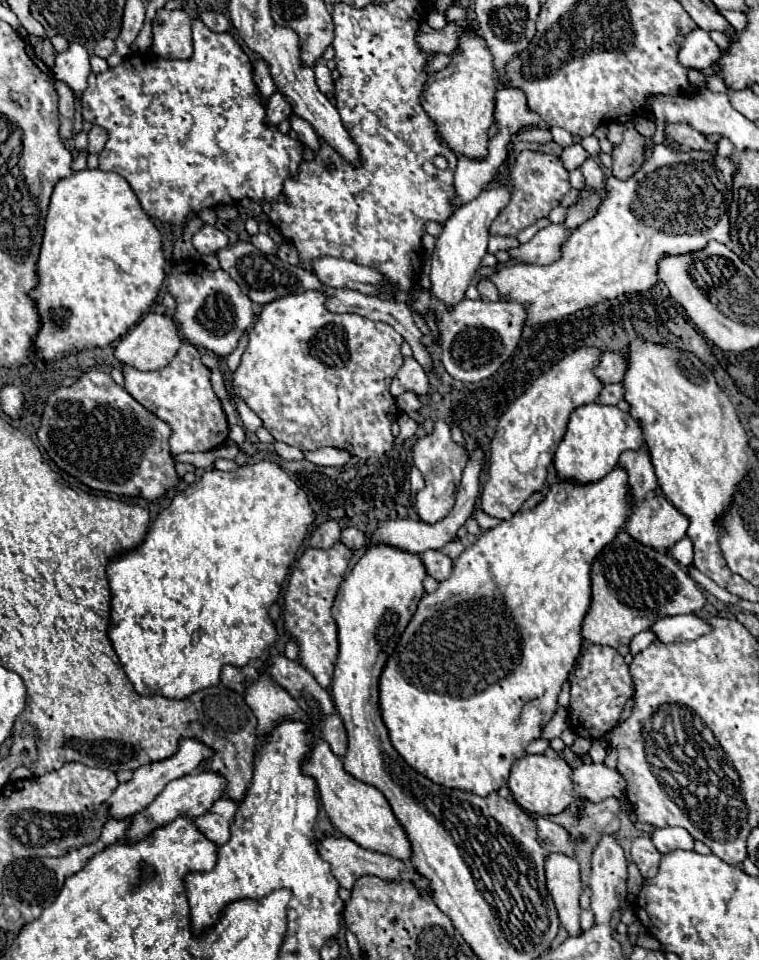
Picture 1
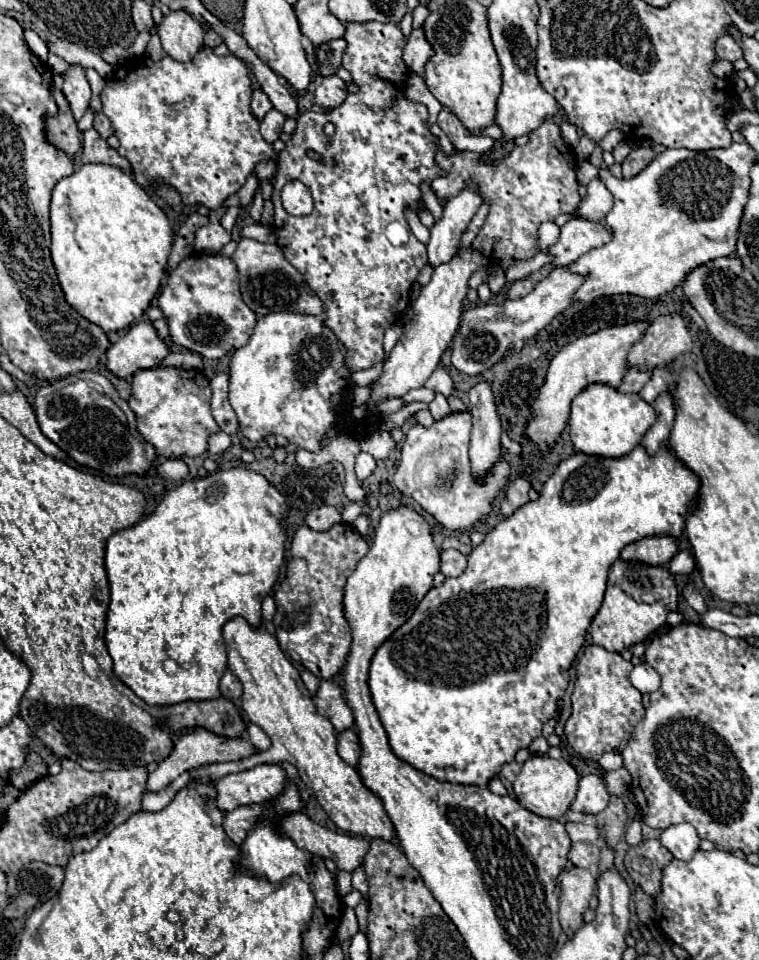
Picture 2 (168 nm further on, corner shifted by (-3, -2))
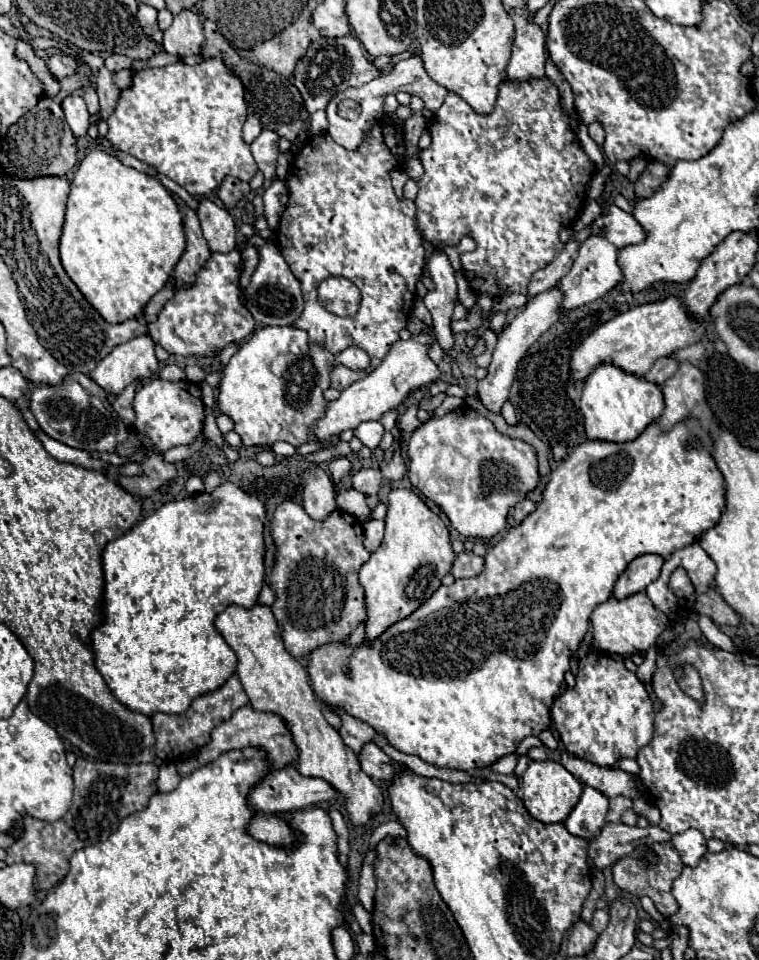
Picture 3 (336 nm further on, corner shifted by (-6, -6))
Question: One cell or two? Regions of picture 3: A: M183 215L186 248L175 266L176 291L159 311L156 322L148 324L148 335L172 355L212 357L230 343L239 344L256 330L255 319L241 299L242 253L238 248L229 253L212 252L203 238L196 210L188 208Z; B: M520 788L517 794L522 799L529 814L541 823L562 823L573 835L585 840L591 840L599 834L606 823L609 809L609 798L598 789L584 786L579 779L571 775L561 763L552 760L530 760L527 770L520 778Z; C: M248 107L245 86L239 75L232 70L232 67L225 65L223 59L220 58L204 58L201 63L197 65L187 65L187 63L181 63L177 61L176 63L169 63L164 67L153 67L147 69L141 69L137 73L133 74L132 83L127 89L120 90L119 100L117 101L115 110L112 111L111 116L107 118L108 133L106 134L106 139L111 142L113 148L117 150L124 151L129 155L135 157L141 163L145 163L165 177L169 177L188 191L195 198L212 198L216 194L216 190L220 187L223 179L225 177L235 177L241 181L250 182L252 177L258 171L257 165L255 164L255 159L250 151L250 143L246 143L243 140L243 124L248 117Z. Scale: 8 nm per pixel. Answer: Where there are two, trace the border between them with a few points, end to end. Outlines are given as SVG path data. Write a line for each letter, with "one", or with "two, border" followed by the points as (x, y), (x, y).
A: two, border (211, 251), (205, 262), (198, 269), (190, 285), (176, 288)
B: two, border (584, 786), (578, 801), (564, 821)
C: one

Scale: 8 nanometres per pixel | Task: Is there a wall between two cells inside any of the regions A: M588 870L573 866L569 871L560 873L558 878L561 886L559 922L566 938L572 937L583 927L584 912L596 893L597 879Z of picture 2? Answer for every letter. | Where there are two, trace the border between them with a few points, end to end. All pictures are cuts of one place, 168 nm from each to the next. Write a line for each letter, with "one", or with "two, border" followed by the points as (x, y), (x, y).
A: one

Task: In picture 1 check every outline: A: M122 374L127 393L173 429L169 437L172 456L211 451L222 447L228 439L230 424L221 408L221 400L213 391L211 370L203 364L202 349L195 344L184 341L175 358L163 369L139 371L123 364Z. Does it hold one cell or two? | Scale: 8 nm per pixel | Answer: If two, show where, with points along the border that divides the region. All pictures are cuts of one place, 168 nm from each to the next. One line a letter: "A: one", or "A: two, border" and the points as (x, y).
A: one

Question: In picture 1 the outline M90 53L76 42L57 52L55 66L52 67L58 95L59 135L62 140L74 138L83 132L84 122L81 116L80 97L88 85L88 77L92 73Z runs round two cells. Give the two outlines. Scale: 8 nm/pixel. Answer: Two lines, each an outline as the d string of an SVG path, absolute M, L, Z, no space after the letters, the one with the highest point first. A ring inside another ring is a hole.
M70 42L69 47L57 52L55 66L52 67L54 79L63 81L71 87L76 95L76 112L72 130L72 138L83 132L84 122L81 116L80 97L88 85L88 77L92 73L90 67L90 53L76 42Z
M55 80L55 90L58 95L58 110L59 110L59 135L62 140L72 138L73 124L76 112L76 95L71 87L63 81Z

